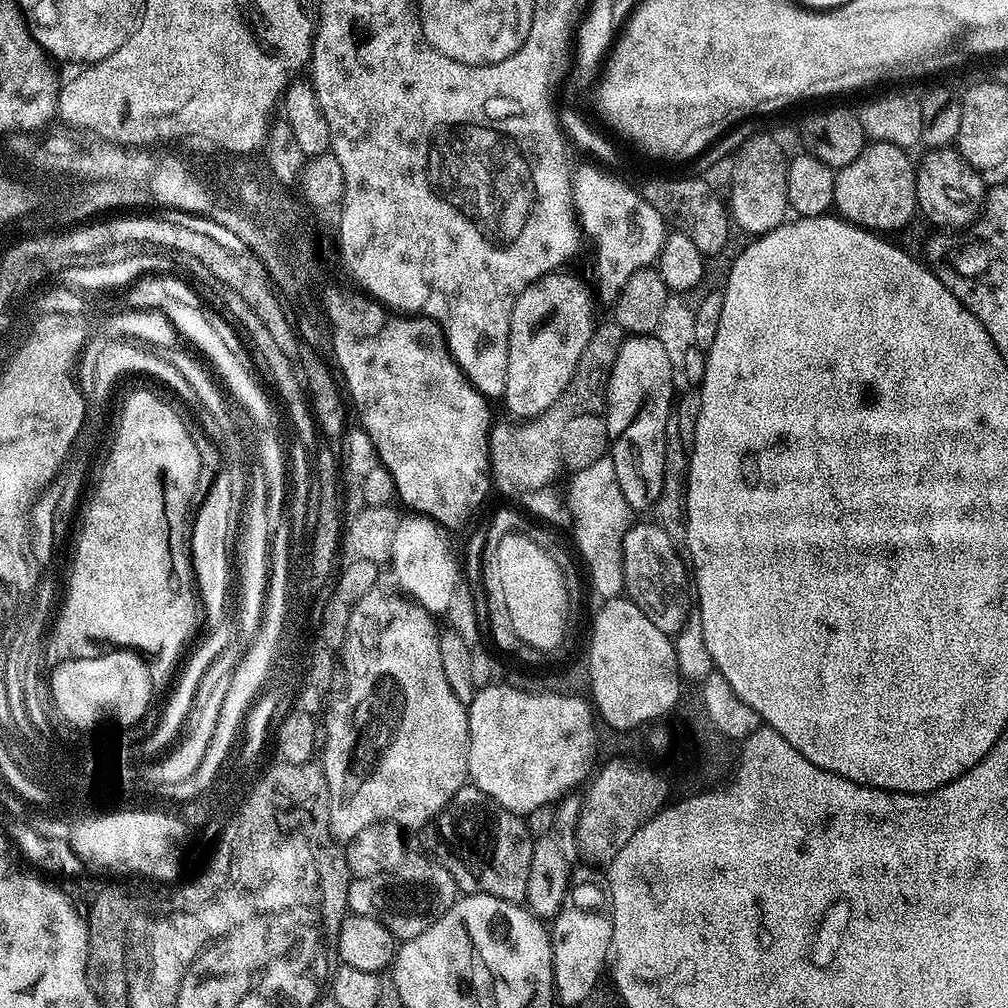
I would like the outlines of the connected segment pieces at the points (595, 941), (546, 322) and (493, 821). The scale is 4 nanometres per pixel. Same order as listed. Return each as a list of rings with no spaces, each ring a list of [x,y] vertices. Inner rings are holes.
[[[580,884],[571,889],[567,900],[560,908],[559,914],[551,921],[550,935],[552,938],[552,983],[554,988],[560,991],[560,996],[564,996],[564,1000],[580,1000],[580,996],[584,996],[584,992],[588,992],[588,988],[592,988],[592,983],[596,981],[596,968],[602,967],[604,961],[604,948],[608,948],[608,935],[612,933],[612,914],[610,911],[610,901],[607,891],[600,890],[596,892],[596,888],[592,884]]]
[[[557,270],[543,276],[541,280],[535,280],[526,290],[522,290],[522,294],[514,302],[514,310],[510,314],[510,334],[508,335],[508,357],[506,358],[506,390],[502,397],[502,403],[513,412],[516,418],[531,418],[542,414],[550,406],[554,406],[554,402],[558,402],[558,398],[566,390],[566,386],[570,386],[570,378],[574,378],[574,370],[578,366],[578,358],[582,358],[582,350],[586,350],[586,342],[590,342],[590,334],[594,327],[594,319],[592,320],[592,292],[579,280],[576,276],[571,276],[568,270]]]
[[[465,786],[458,790],[458,794],[454,794],[452,801],[444,807],[444,811],[438,813],[427,832],[428,844],[433,852],[431,855],[437,864],[441,864],[447,870],[450,878],[454,878],[461,893],[493,896],[511,904],[527,901],[526,882],[530,882],[530,858],[534,837],[529,832],[527,823],[517,813],[506,810],[482,790],[474,786]]]

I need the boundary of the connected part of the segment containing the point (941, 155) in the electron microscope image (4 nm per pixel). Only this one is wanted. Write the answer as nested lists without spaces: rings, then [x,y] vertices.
[[[955,147],[934,148],[923,153],[925,156],[916,164],[916,207],[921,217],[925,216],[940,230],[963,230],[980,215],[986,195],[986,183],[979,171],[961,158]]]

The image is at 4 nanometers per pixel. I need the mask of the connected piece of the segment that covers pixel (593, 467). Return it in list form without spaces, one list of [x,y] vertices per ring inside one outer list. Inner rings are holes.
[[[611,455],[590,462],[582,470],[571,473],[572,485],[568,488],[568,508],[572,511],[572,532],[576,535],[576,552],[579,559],[588,556],[585,564],[587,579],[594,591],[603,592],[606,600],[615,600],[624,592],[624,536],[630,527],[630,509],[618,486]]]

